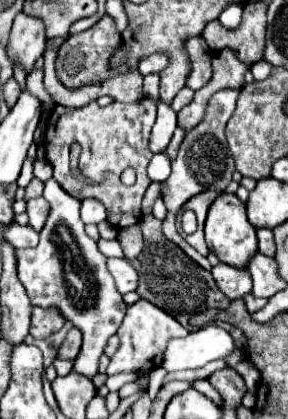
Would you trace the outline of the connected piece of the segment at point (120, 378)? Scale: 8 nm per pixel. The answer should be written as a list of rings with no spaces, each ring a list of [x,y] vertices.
[[[117,373],[113,377],[107,377],[107,387],[109,387],[109,391],[119,391],[125,383],[131,383],[145,375],[149,375],[149,373]]]

